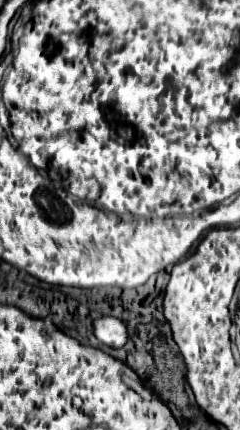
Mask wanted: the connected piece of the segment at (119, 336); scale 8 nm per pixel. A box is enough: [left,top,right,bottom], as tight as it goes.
[92,317,126,347]

